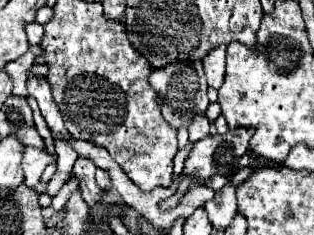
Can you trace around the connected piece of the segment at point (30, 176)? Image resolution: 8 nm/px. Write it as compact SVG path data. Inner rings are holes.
M26 148L26 154L22 156L22 170L24 170L24 184L36 186L40 182L40 176L44 168L54 160L46 150L40 148Z

